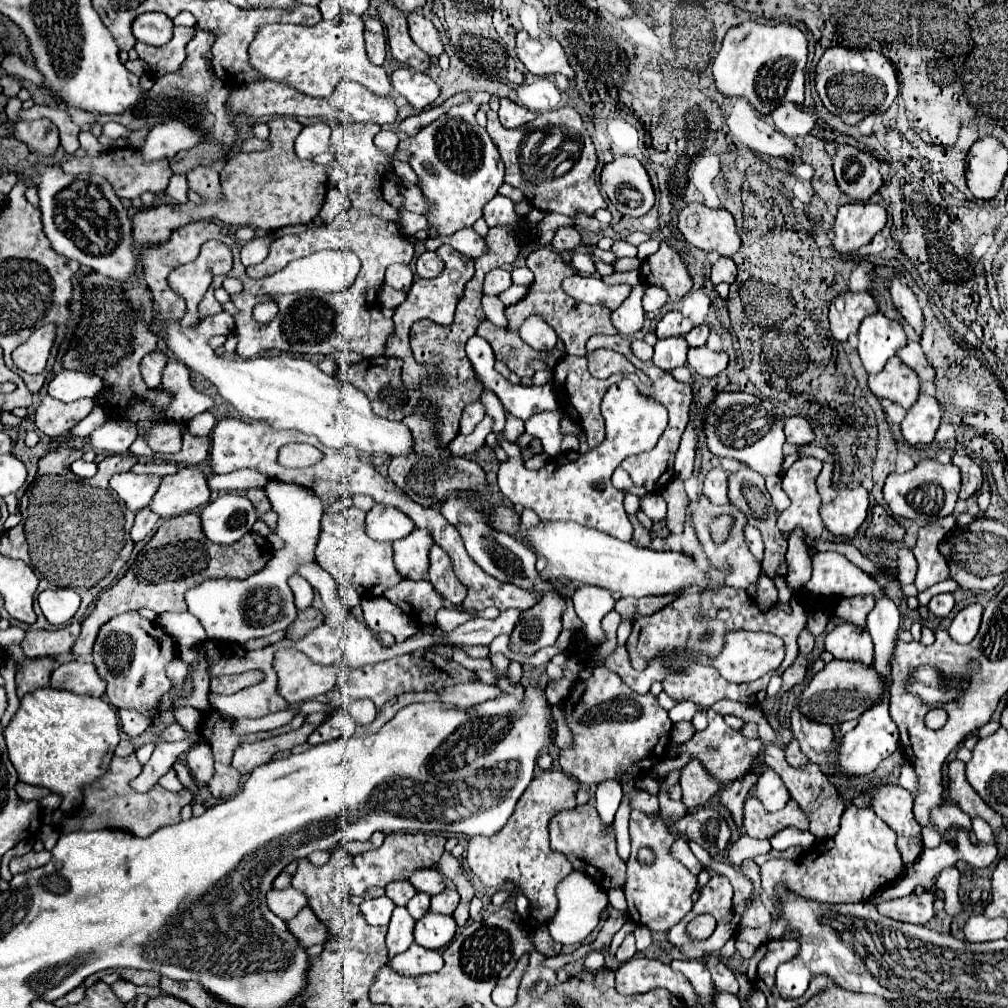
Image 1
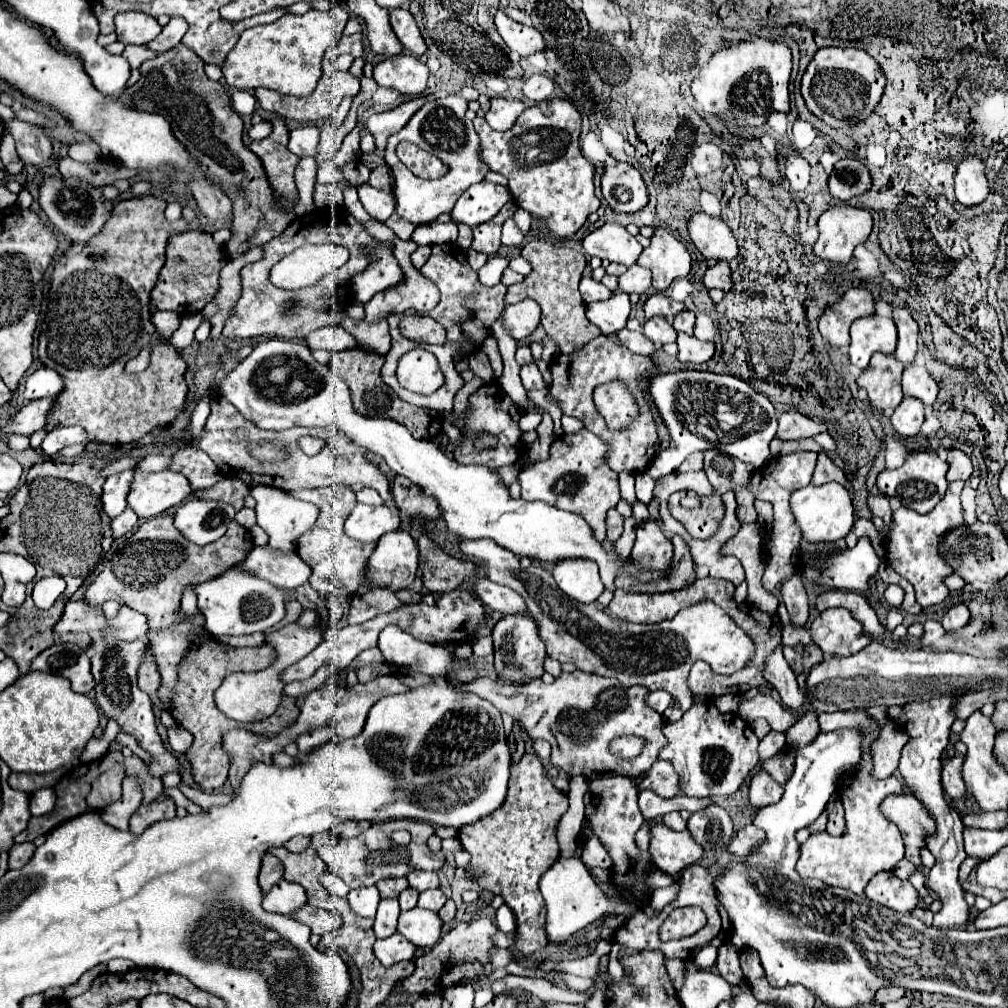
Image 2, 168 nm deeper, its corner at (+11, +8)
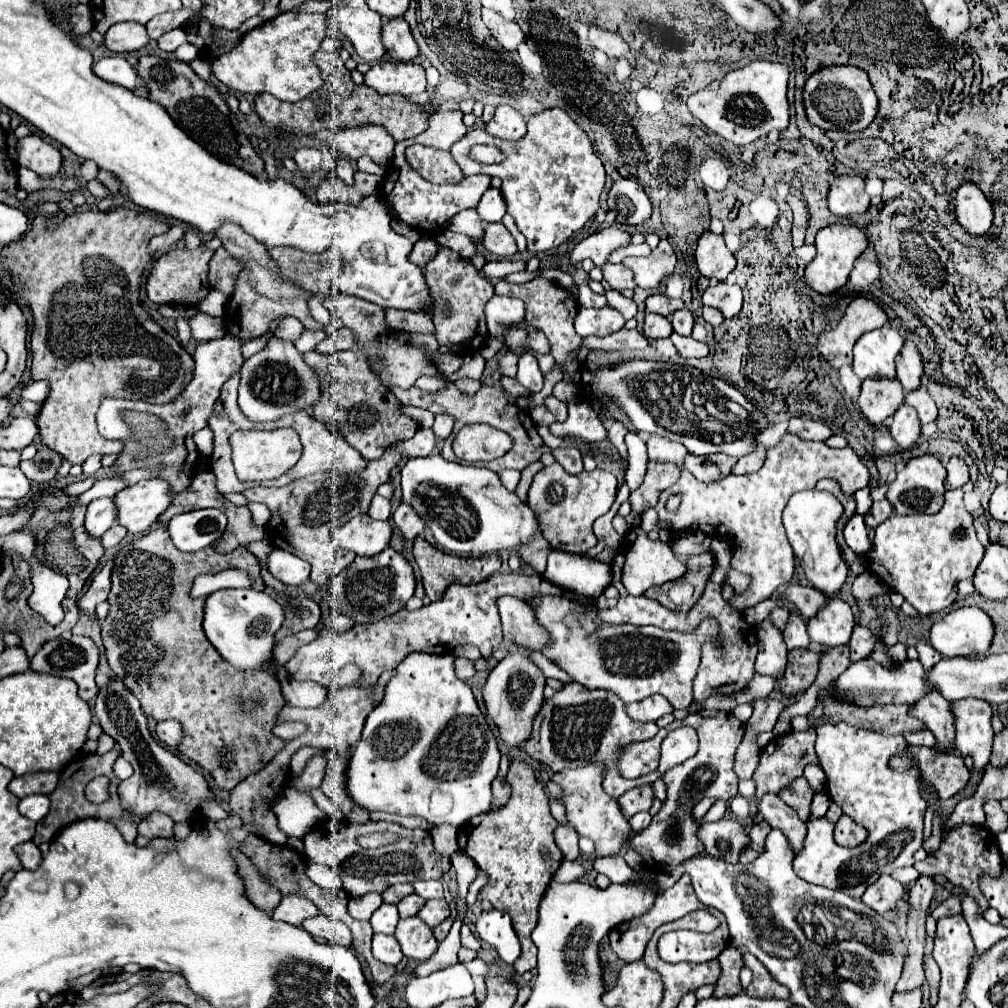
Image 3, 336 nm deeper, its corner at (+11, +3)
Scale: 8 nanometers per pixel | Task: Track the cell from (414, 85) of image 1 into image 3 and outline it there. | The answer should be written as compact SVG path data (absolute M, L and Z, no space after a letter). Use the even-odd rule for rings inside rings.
M381 61L365 73L365 85L373 87L383 95L399 93L407 97L423 93L427 87L427 77L425 69L417 63Z

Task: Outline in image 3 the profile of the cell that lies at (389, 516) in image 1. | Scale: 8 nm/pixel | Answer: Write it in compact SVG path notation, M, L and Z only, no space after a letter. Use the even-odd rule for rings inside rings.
M357 515L335 531L337 543L361 557L371 557L381 553L391 539L391 523L375 521L369 515Z

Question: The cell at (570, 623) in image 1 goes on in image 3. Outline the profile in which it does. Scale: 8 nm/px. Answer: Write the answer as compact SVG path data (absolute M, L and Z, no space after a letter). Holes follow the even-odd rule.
M539 595L539 599L527 599L529 607L539 621L539 625L549 631L551 643L543 647L543 655L557 663L573 681L579 681L587 689L607 689L619 695L625 703L641 701L649 695L661 693L671 701L675 709L687 709L693 703L693 677L701 663L703 643L711 641L713 645L721 645L721 631L715 617L705 617L693 631L665 631L659 627L637 627L637 625L605 625L599 623L597 609L579 607L579 603L571 603L571 599L563 599L563 595Z

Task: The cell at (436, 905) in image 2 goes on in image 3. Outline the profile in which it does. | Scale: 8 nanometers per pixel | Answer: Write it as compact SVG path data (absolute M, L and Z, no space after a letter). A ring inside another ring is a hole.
M431 899L431 901L427 901L427 903L421 907L419 917L421 917L427 925L435 927L437 923L441 923L443 919L449 917L449 905L447 905L445 899L439 899L439 901L437 901L437 899Z

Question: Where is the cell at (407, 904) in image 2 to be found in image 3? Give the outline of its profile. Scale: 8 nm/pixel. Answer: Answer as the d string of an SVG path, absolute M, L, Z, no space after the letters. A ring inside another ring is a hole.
M407 895L407 897L403 897L399 903L397 903L397 907L399 907L399 913L401 913L401 917L413 917L413 915L417 915L417 911L423 907L423 899L419 897L419 895Z

